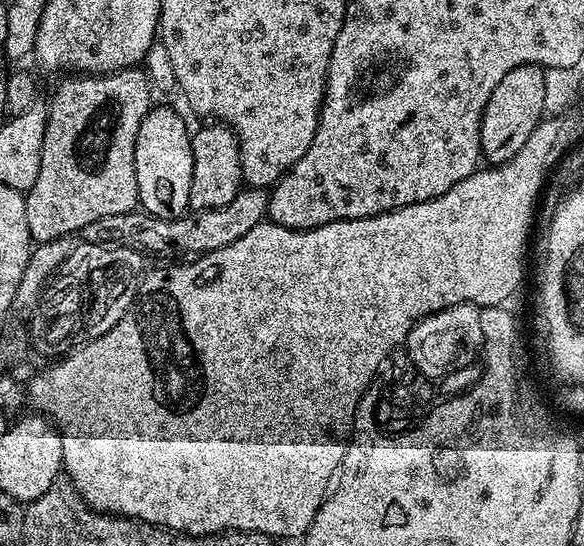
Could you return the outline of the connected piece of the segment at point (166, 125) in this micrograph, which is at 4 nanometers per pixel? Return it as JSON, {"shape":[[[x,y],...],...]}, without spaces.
{"shape":[[[157,104],[148,110],[146,116],[142,119],[142,127],[138,127],[138,139],[134,147],[134,167],[136,168],[136,182],[138,183],[138,205],[145,213],[151,217],[160,218],[166,221],[175,221],[177,217],[183,217],[189,212],[188,204],[190,203],[190,179],[192,178],[192,133],[188,125],[171,109],[168,105]]]}

